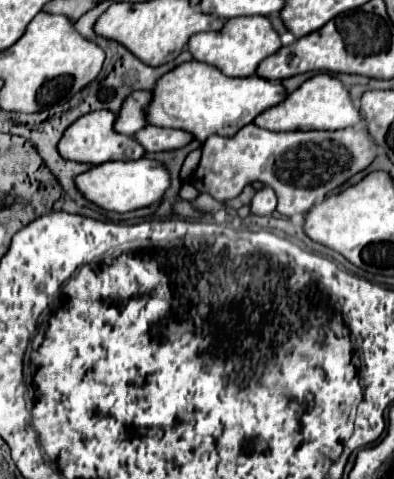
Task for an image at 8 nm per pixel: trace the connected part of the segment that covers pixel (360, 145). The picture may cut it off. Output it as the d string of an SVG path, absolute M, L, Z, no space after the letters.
M364 122L334 132L270 132L254 124L246 124L232 138L210 136L202 144L202 158L200 166L192 174L192 184L200 192L208 192L212 198L226 202L236 198L246 184L262 182L276 192L276 210L284 216L292 216L304 214L314 204L322 202L328 192L334 192L356 172L364 170L374 156L376 146L368 136Z

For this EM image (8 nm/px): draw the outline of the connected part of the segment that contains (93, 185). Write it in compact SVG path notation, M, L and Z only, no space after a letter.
M142 158L142 160L132 160L132 162L98 164L86 170L82 176L76 176L74 180L76 180L74 184L78 192L92 204L104 210L112 210L112 212L130 212L130 210L144 208L158 202L170 184L170 174L160 162Z

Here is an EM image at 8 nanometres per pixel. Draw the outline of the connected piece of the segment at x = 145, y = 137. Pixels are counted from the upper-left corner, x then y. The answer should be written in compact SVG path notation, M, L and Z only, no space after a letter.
M150 124L146 128L142 128L142 132L134 134L134 138L142 144L142 148L146 148L146 152L174 150L174 148L182 148L194 140L194 136L184 130L160 128L160 126L150 126Z

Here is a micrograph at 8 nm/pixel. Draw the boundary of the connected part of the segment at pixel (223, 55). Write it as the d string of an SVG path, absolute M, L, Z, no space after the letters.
M238 16L238 18L230 18L218 32L202 32L198 36L192 36L190 44L186 48L194 60L210 64L210 66L222 70L222 74L226 74L230 78L244 78L244 76L252 76L256 72L258 64L264 58L272 56L280 46L282 46L280 36L276 34L276 30L268 22L268 18Z

